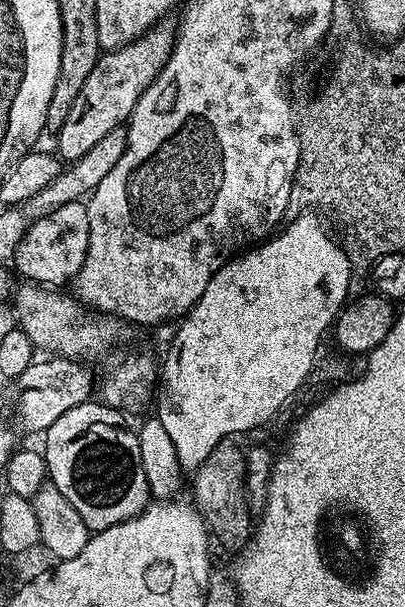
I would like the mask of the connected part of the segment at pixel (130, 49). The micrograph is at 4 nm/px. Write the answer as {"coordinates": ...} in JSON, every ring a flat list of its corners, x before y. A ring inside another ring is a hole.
{"coordinates":[[161,20,141,38,135,38,117,50,101,53,98,64,94,64,90,76,86,76,86,84,82,84,82,92,78,92,78,97,66,116,66,124,62,124,55,135,55,149,65,163,71,164,86,156,86,152,90,152,90,148,94,148,94,144,98,144,106,132,110,132,110,128,127,123,142,92,146,92,158,72,162,72,175,42,176,30,173,23,171,26,168,20]]}

